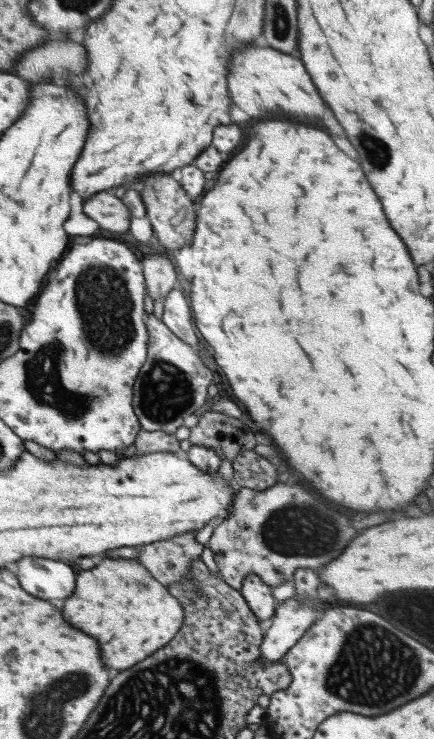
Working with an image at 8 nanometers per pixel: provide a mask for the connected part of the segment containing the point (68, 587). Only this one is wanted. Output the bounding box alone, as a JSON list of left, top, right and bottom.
[14,558,76,600]

